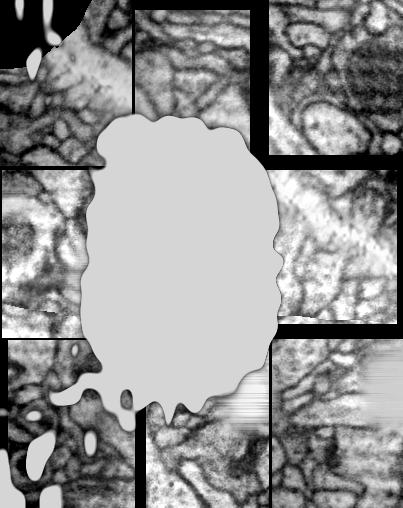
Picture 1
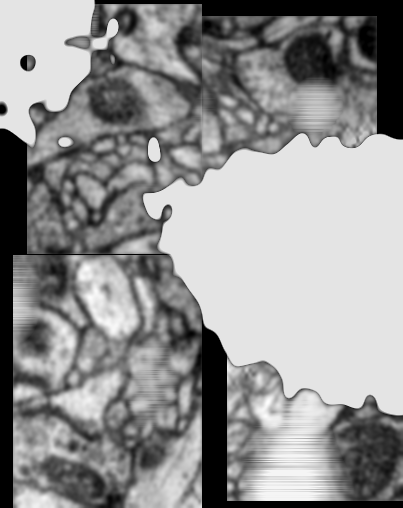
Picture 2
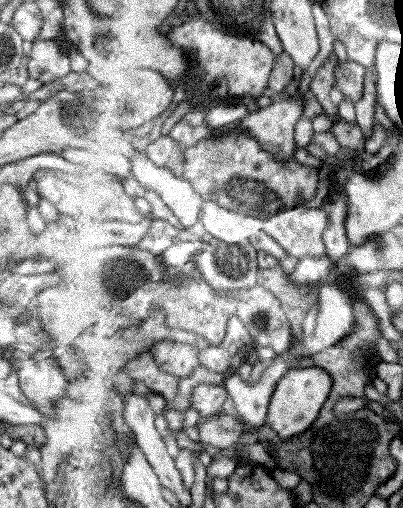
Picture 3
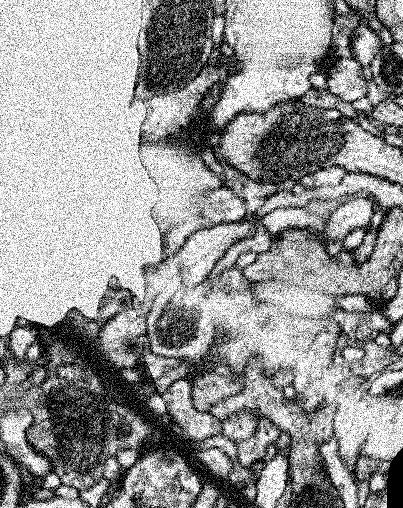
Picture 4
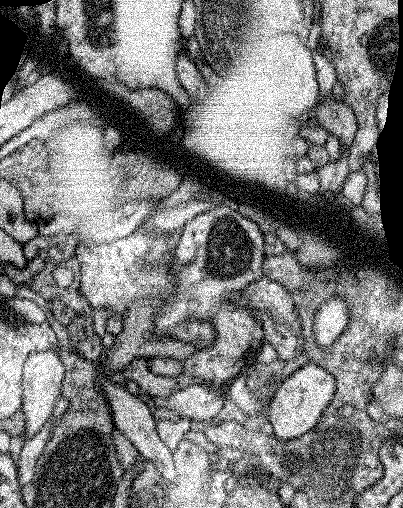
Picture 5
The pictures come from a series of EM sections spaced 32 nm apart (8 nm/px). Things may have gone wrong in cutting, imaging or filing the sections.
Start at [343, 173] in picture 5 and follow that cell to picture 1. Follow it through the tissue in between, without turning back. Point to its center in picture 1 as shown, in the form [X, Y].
[77, 97]

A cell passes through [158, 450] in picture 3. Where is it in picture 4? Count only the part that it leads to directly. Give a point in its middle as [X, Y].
[271, 484]

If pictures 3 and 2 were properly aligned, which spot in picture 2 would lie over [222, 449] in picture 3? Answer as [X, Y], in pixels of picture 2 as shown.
[233, 453]

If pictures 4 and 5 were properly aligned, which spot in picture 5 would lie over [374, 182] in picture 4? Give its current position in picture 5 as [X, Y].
[63, 114]

